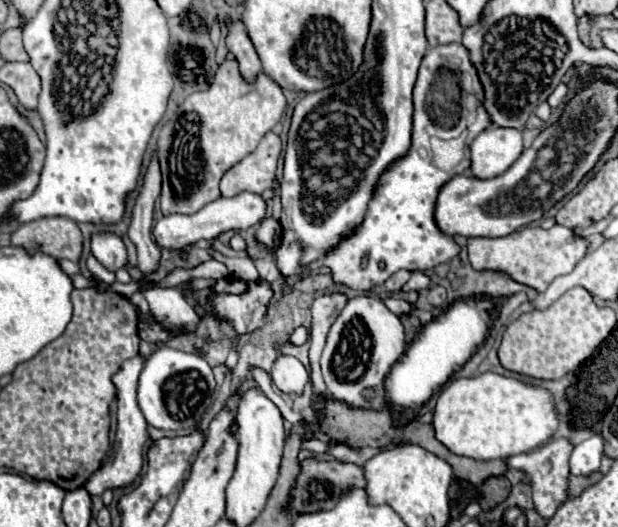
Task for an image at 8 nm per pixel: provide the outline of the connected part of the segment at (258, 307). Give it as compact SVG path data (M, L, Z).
M258 278L254 282L246 282L246 292L242 294L210 294L208 306L216 312L216 318L230 322L236 334L250 334L264 326L272 296L274 290L270 282Z

